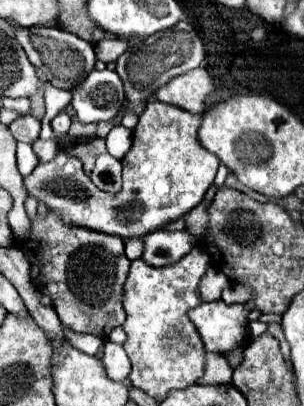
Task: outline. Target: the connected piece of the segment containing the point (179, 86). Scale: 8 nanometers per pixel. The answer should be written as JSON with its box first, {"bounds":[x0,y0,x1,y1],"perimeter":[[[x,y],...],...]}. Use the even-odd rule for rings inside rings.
{"bounds":[154,69,214,113],"perimeter":[[[196,69],[186,75],[170,79],[166,85],[162,85],[154,97],[162,103],[176,105],[190,113],[204,113],[206,103],[204,99],[214,91],[212,77],[206,69]]]}

